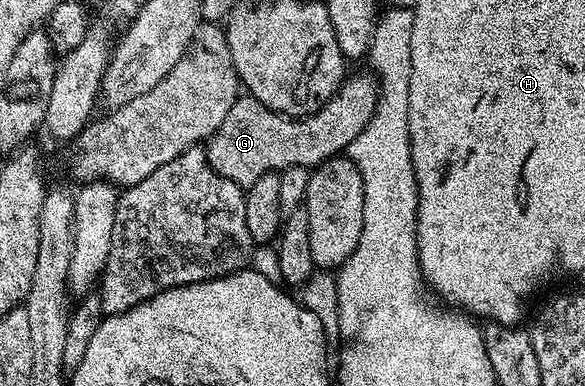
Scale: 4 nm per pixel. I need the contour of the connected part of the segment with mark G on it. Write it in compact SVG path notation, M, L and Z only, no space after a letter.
M349 74L339 89L312 115L289 117L271 111L262 101L238 97L230 113L207 140L208 163L217 175L247 188L260 175L271 175L287 167L314 168L341 154L368 124L376 108L378 83L371 74Z

